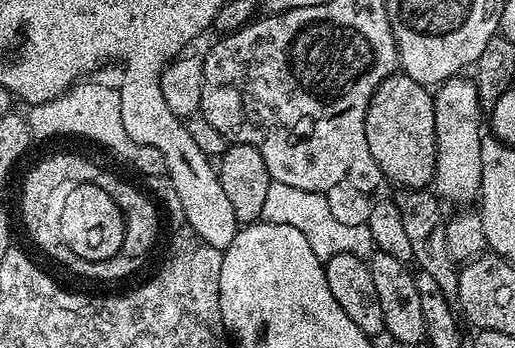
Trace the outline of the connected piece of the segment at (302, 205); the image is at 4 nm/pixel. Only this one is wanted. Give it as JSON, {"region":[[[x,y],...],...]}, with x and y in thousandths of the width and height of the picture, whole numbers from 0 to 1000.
{"region":[[[524,517],[518,575],[511,580],[507,635],[550,641],[573,652],[573,664],[588,664],[596,698],[604,698],[604,721],[612,721],[612,733],[625,744],[660,727],[687,727],[691,739],[715,741],[728,716],[715,644],[683,647],[682,638],[652,624],[639,592],[639,572],[629,555],[588,549],[581,537],[557,537],[557,526]]]}

